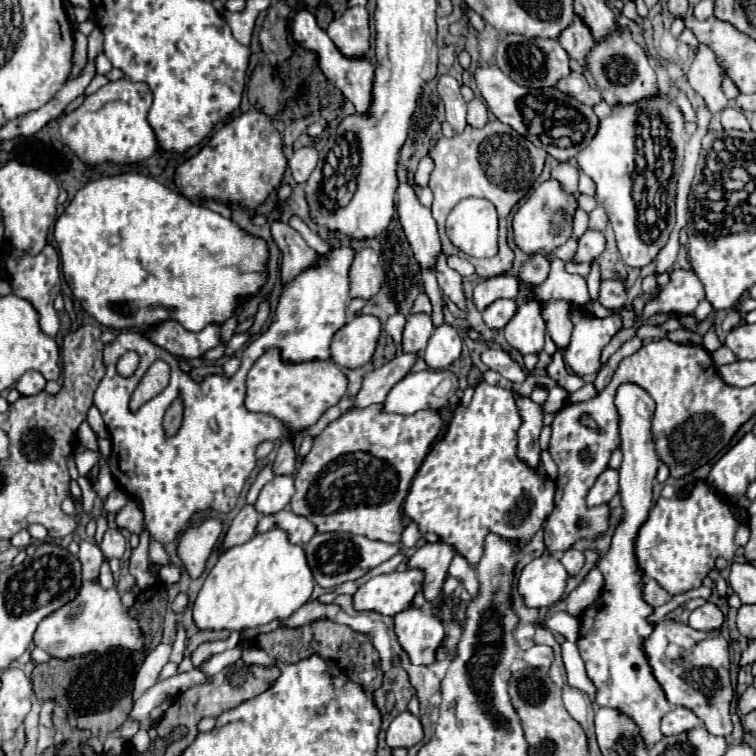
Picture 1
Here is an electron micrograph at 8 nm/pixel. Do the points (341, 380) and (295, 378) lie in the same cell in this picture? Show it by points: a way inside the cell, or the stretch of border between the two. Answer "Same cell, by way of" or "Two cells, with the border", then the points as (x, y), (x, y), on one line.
Same cell, by way of (326, 382)

